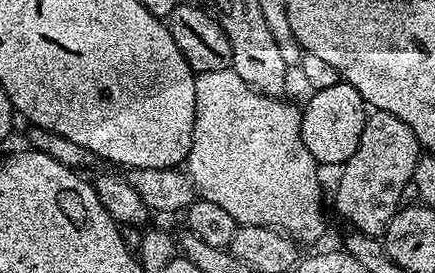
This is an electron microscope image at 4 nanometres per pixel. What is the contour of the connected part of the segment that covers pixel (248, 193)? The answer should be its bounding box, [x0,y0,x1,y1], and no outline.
[186,68,324,245]

